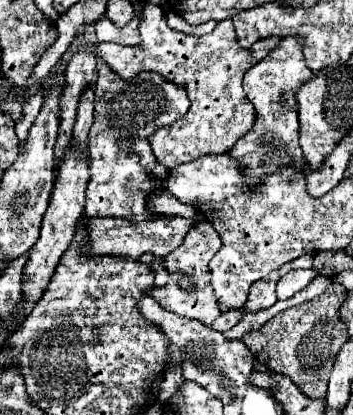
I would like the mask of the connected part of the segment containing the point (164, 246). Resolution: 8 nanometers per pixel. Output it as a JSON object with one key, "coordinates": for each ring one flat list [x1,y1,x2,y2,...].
{"coordinates":[[182,216,174,218,156,218,156,220,146,220,138,224,130,224,128,220,118,220,118,218,106,218,106,220,94,220,94,218,84,218,88,226,88,244,84,246,86,254,116,254,116,256,130,256,132,260,138,260,142,252,154,252,154,256,168,256,174,248,178,248,184,242,184,236,188,230,200,222,200,220,186,220]]}

